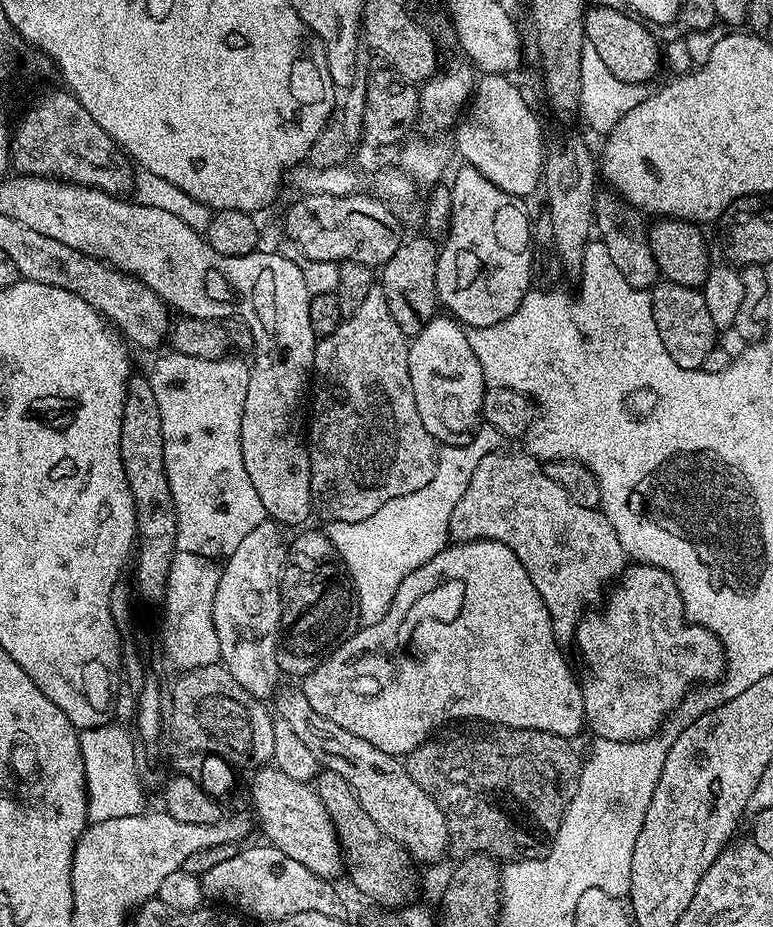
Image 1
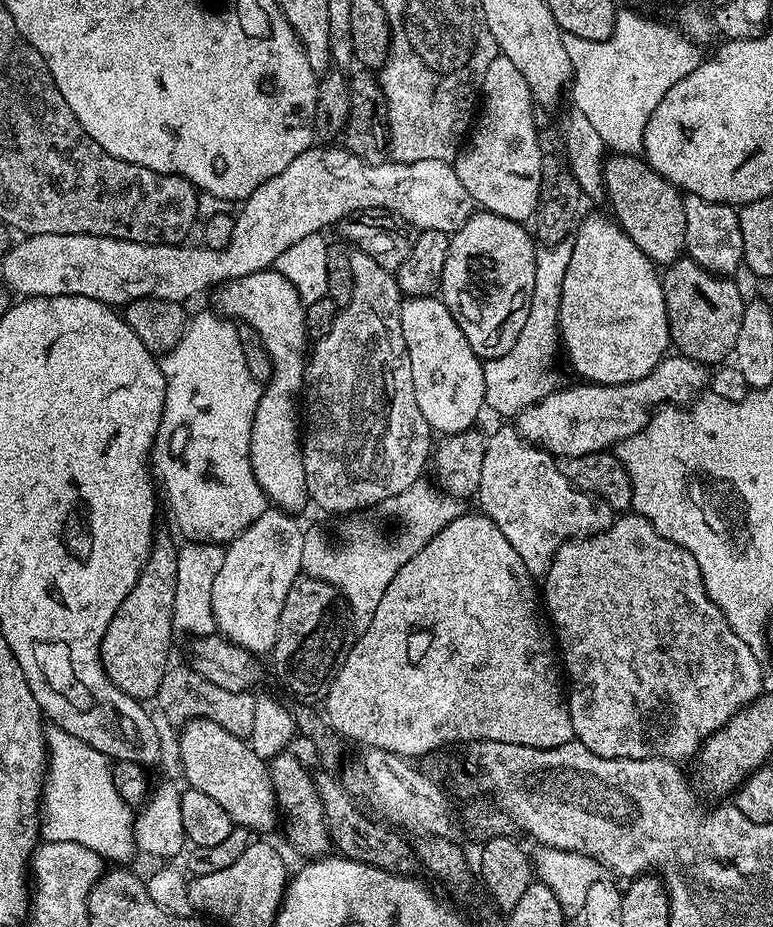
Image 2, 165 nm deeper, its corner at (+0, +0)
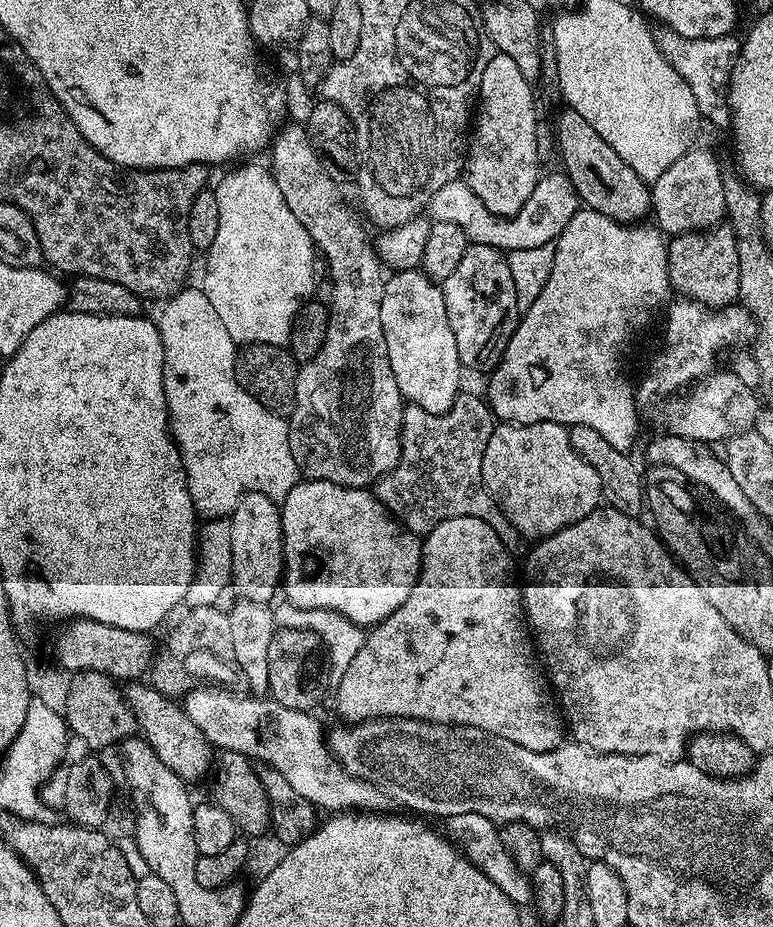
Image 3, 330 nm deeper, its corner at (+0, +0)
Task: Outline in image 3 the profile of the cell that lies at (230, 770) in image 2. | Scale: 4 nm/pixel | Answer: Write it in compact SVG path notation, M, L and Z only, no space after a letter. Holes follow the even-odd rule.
M132 682L123 689L124 698L136 716L136 722L142 738L162 758L165 766L170 766L174 774L178 774L186 782L193 782L199 776L207 777L214 768L214 749L208 739L190 722L183 707L174 702L173 697L163 696L148 682Z

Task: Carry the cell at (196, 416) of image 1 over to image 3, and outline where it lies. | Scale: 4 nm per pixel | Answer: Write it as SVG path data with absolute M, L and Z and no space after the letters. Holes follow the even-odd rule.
M185 286L161 308L164 309L160 312L158 327L160 337L162 338L162 350L164 351L164 393L166 394L166 406L168 407L168 427L171 428L172 439L176 441L180 451L186 482L190 490L190 498L192 499L192 505L196 507L197 517L231 517L232 511L238 506L238 502L248 492L266 494L266 498L283 502L286 494L290 494L290 490L294 490L294 486L301 479L300 468L294 462L294 454L290 450L290 434L288 433L287 419L263 408L240 384L240 380L236 376L238 346L234 342L234 338L230 338L230 333L226 330L226 326L222 326L222 321L218 318L217 311L214 310L214 306L210 306L210 298L206 298L203 290L199 287L191 288L191 286Z

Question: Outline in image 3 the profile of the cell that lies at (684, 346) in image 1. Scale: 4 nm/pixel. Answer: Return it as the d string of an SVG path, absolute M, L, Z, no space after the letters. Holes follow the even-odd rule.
M721 222L703 232L681 232L667 241L668 283L681 297L697 300L708 308L721 309L740 300L738 242L734 230Z

